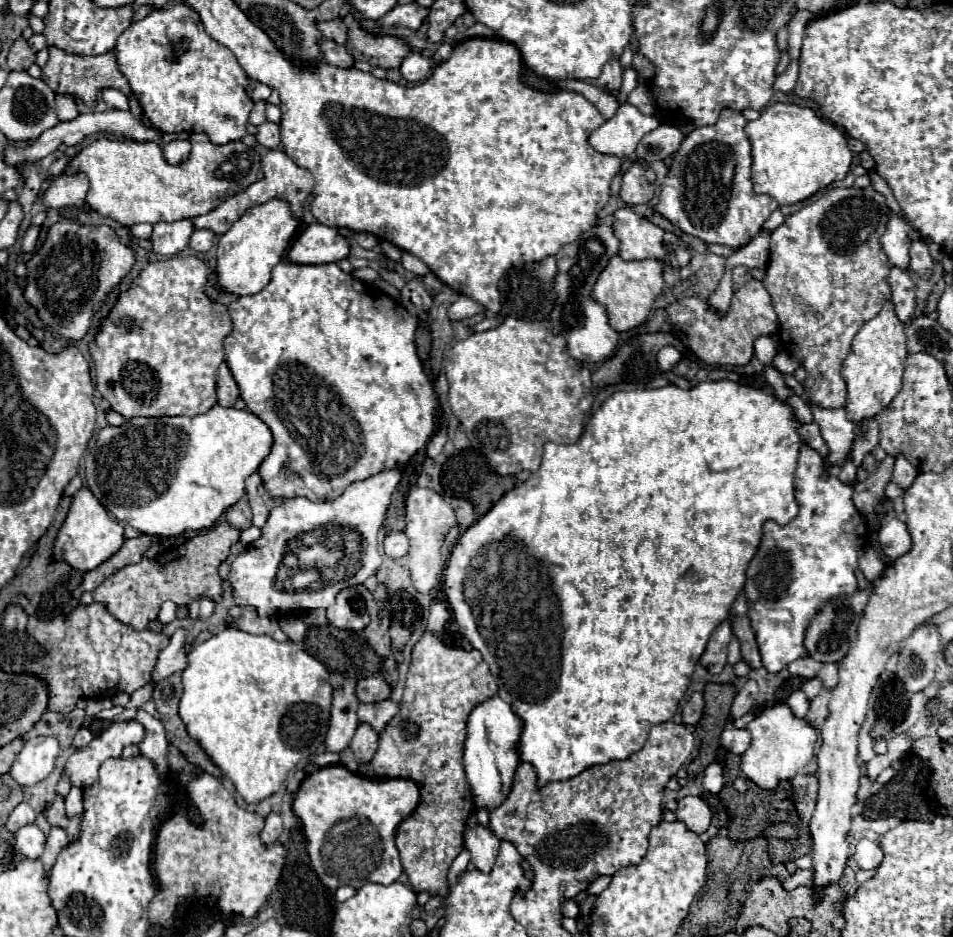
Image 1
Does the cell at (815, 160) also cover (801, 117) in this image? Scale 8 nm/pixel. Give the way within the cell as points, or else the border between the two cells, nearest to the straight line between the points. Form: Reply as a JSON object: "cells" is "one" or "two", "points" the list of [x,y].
{"cells":"one","points":[[812,138]]}

